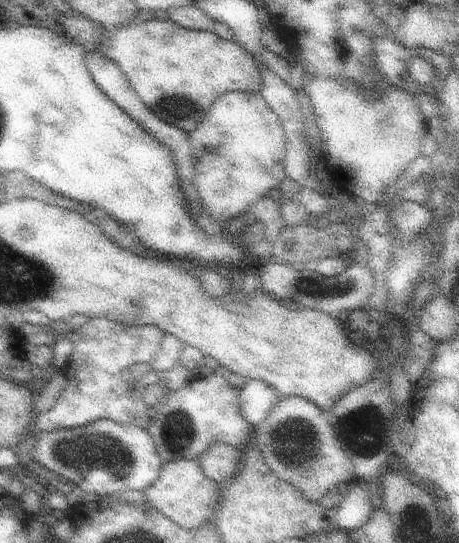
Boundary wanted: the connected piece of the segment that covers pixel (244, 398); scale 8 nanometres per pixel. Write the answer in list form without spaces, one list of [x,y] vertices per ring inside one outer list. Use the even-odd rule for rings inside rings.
[[[245,380],[245,384],[237,390],[237,398],[239,410],[247,424],[259,428],[281,396],[273,386],[265,384],[263,380]]]

